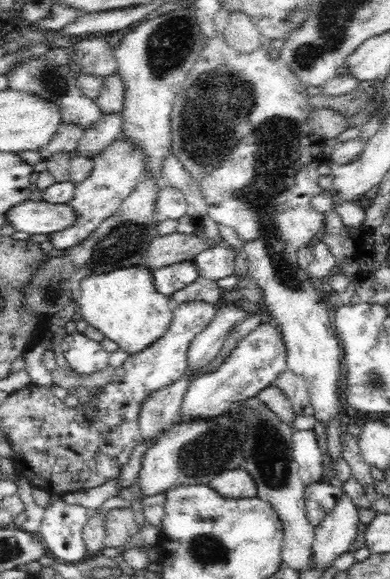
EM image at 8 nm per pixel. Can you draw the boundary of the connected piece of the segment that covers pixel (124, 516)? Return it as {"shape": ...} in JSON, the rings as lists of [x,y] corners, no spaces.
{"shape":[[[130,507],[107,511],[104,527],[106,527],[106,532],[103,547],[106,548],[124,546],[139,530],[134,511]]]}

